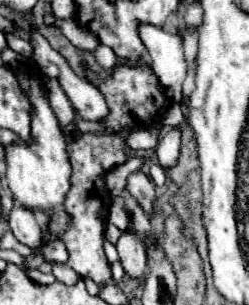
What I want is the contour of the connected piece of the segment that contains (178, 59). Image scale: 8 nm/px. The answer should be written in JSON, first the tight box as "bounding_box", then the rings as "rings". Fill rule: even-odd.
{"bounding_box":[139,24,187,102],"rings":[[[151,24],[141,26],[139,36],[153,58],[151,68],[161,86],[165,88],[165,94],[171,98],[171,102],[181,102],[181,84],[187,72],[183,40]]]}

